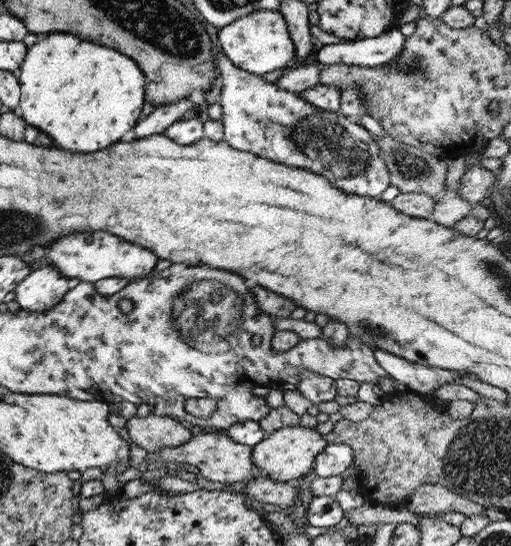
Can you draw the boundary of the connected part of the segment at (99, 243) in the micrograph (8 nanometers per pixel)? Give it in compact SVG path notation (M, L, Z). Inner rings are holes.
M90 232L90 234L70 234L46 246L46 254L50 258L50 265L66 278L78 278L82 282L93 283L101 278L120 277L132 280L141 279L155 272L154 267L158 256L124 242L106 232Z

